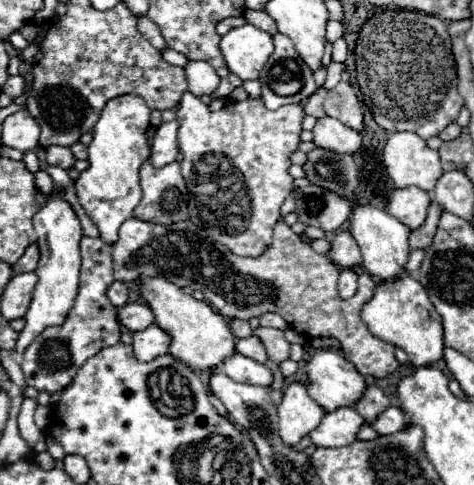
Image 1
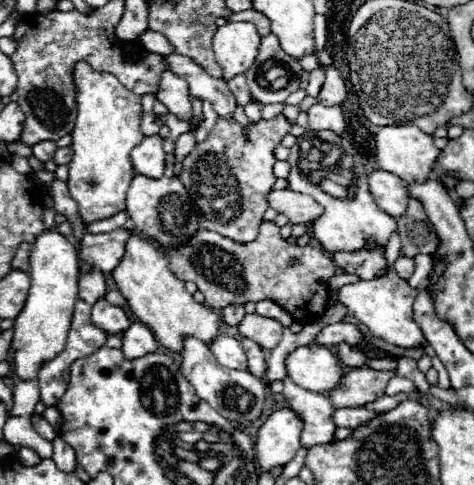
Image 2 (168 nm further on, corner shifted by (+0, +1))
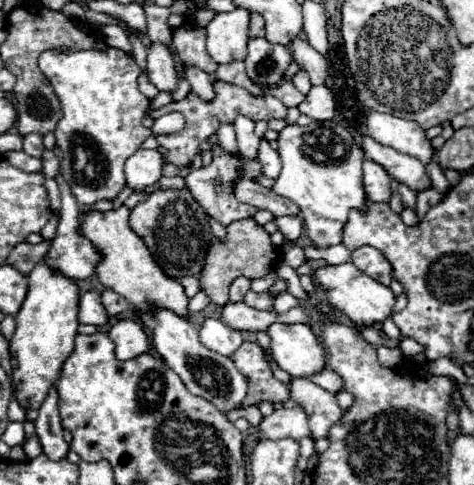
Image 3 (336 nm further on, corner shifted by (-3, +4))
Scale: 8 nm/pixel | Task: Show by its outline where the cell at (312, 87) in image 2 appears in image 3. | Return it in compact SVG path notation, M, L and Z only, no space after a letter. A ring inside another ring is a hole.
M300 70L294 78L292 78L292 84L302 92L302 94L308 94L310 88L312 88L312 82L310 82L310 76L306 70Z

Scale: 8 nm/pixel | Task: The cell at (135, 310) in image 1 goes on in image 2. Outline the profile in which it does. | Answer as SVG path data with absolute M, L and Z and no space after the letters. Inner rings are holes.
M99 299L91 309L91 321L107 335L121 335L121 331L125 331L131 325L125 311L121 307L109 305L105 299Z

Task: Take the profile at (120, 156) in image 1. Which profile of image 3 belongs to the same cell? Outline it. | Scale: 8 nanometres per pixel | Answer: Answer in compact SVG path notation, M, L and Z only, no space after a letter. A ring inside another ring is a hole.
M118 48L70 54L50 50L40 56L38 64L54 86L64 110L64 118L54 130L62 156L60 172L64 180L70 184L78 204L114 200L126 188L126 160L152 134L152 130L142 124L150 100L138 90L138 64Z

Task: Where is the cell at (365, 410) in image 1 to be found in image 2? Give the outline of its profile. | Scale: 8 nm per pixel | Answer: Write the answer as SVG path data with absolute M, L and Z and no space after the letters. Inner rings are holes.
M357 367L343 375L339 387L329 391L329 399L335 407L361 407L377 397L385 395L387 381L395 375L395 371L377 371L371 367Z

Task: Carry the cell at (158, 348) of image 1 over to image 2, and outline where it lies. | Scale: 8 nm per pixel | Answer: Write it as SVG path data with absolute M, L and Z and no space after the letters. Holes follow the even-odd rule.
M141 321L131 323L131 327L127 329L127 333L121 333L121 351L125 355L125 359L137 359L143 357L147 353L157 351L157 341L151 333L151 329L147 325L143 325Z

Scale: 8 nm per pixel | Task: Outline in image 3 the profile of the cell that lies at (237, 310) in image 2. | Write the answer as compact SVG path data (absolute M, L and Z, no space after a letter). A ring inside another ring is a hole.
M246 278L234 280L234 284L230 286L230 302L232 302L232 304L242 302L248 290L250 290L250 280L246 280Z

